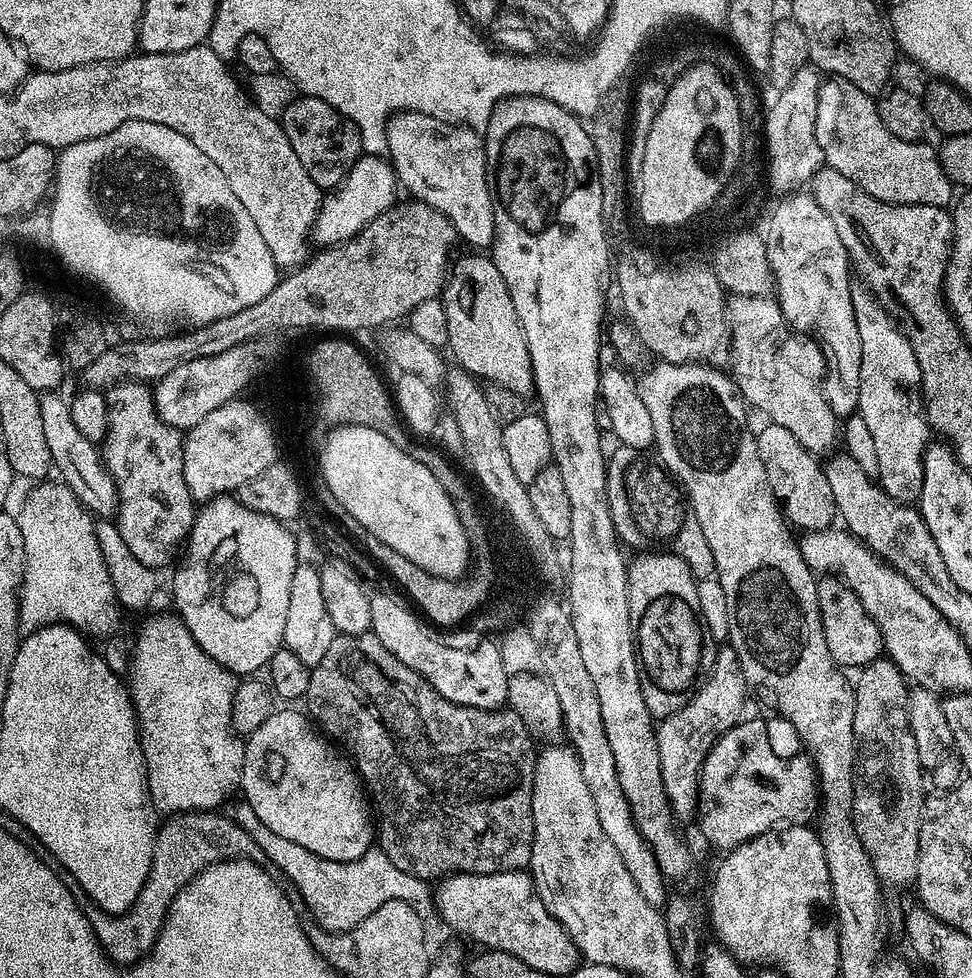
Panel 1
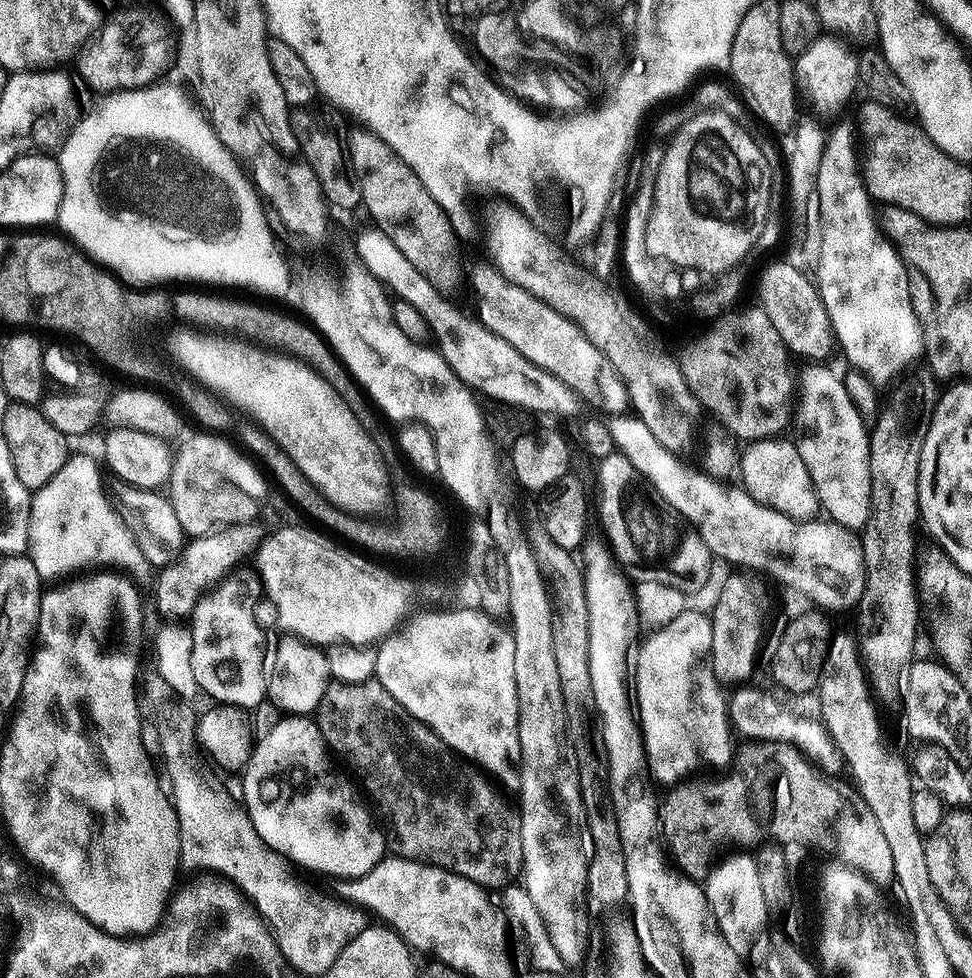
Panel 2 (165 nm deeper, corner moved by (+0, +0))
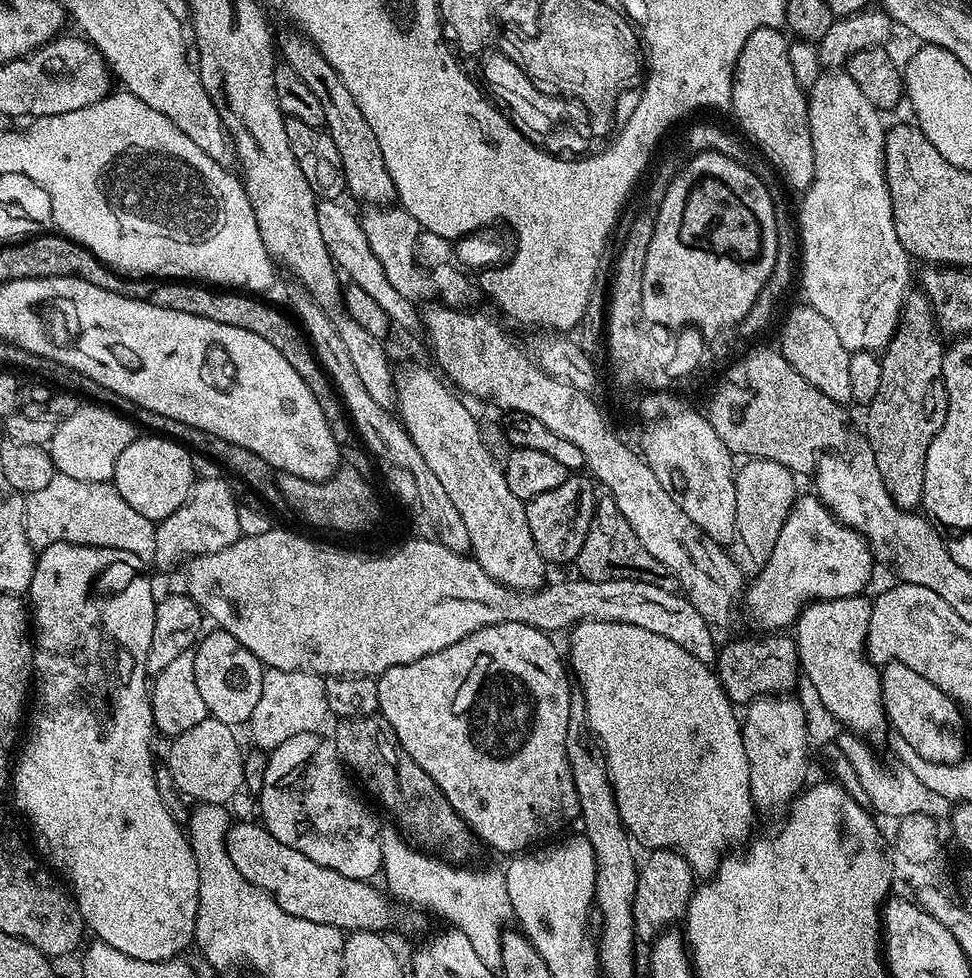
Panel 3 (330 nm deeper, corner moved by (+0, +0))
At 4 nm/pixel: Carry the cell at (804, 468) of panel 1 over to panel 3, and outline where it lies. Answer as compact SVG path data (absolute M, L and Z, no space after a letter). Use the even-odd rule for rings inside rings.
M748 458L739 465L736 477L736 534L739 543L744 543L744 548L748 551L748 556L755 562L763 562L770 558L774 546L778 542L778 534L782 534L782 526L790 514L792 504L798 498L796 492L797 477L787 468L778 462L769 460L757 460Z

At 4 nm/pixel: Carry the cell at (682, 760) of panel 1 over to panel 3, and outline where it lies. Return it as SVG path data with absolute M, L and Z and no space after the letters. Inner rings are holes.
M801 495L792 504L790 514L782 526L782 534L778 534L778 542L770 554L770 558L759 565L760 573L747 581L742 593L742 608L748 611L748 616L764 630L784 630L795 625L797 616L804 610L804 605L813 600L833 600L858 596L865 591L868 579L872 576L874 557L872 549L859 532L848 528L841 520L833 516L832 511L820 501L819 496Z

